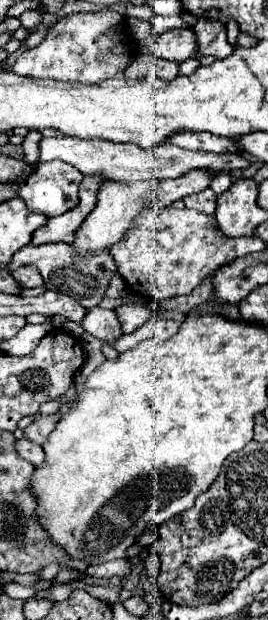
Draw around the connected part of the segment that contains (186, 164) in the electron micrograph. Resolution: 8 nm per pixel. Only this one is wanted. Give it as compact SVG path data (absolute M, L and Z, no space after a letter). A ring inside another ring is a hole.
M58 136L58 138L44 138L40 142L40 162L50 160L64 160L78 168L82 174L102 174L106 178L116 180L162 180L162 178L180 178L188 170L216 170L216 172L230 172L230 170L244 170L252 162L242 154L212 154L212 152L192 152L178 148L174 144L160 144L156 148L140 148L136 144L116 144L100 138L72 138L72 136Z

